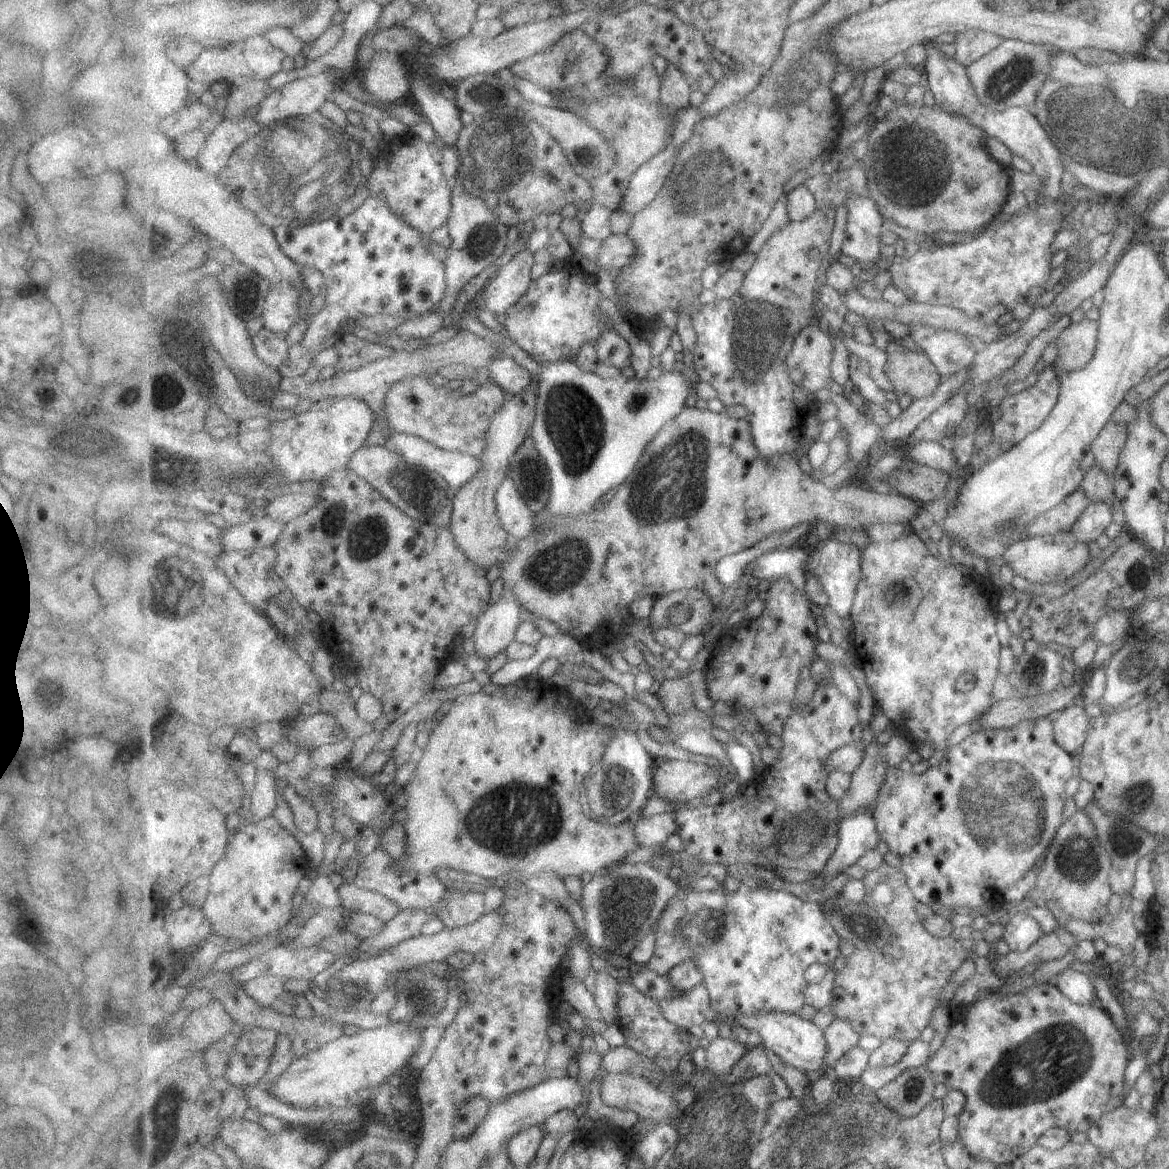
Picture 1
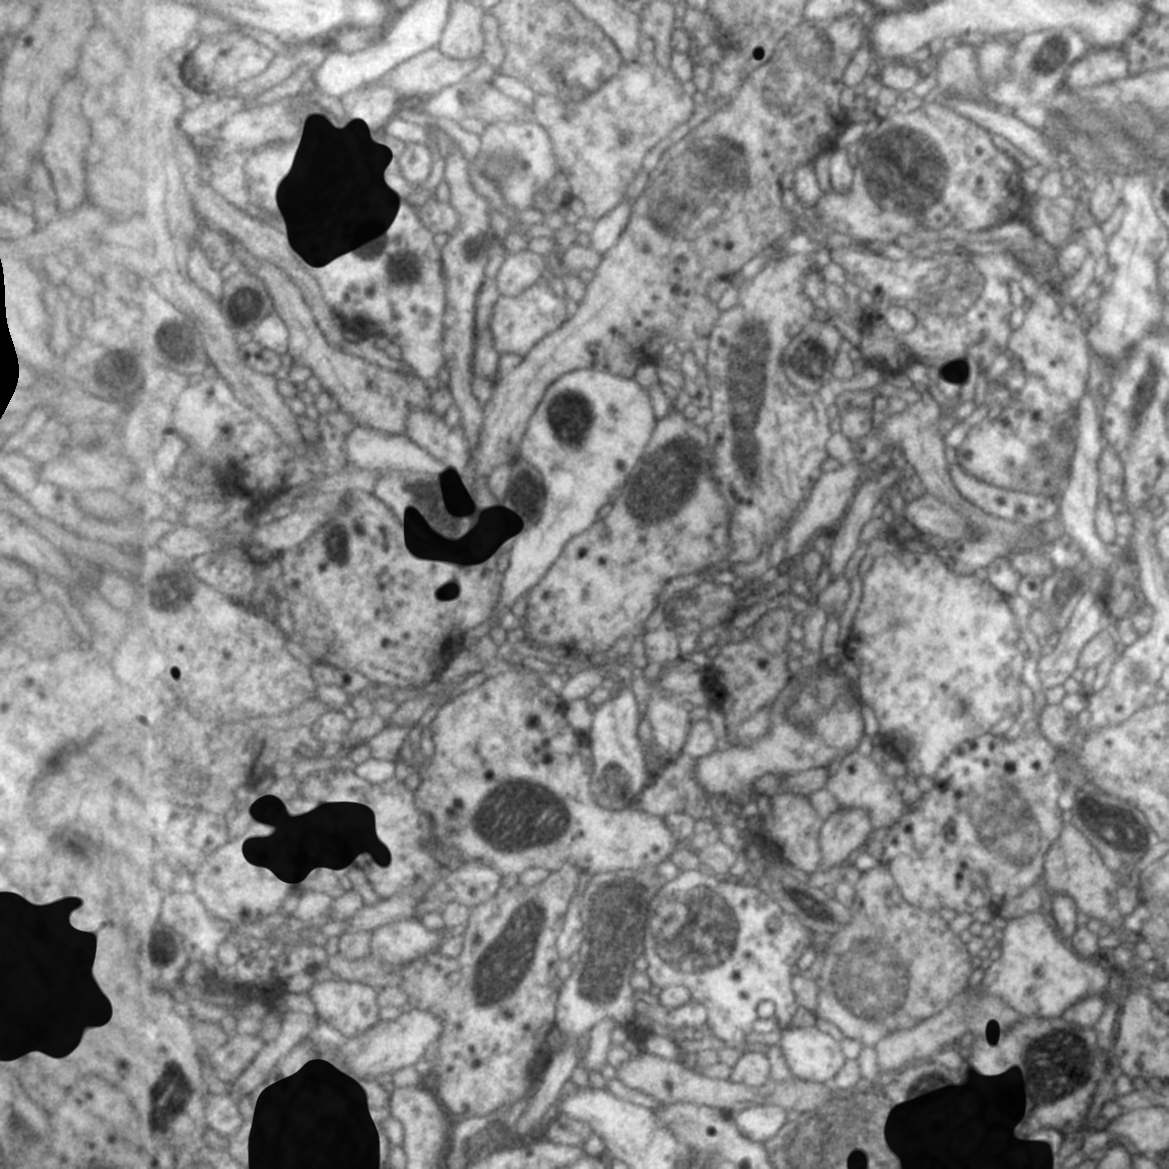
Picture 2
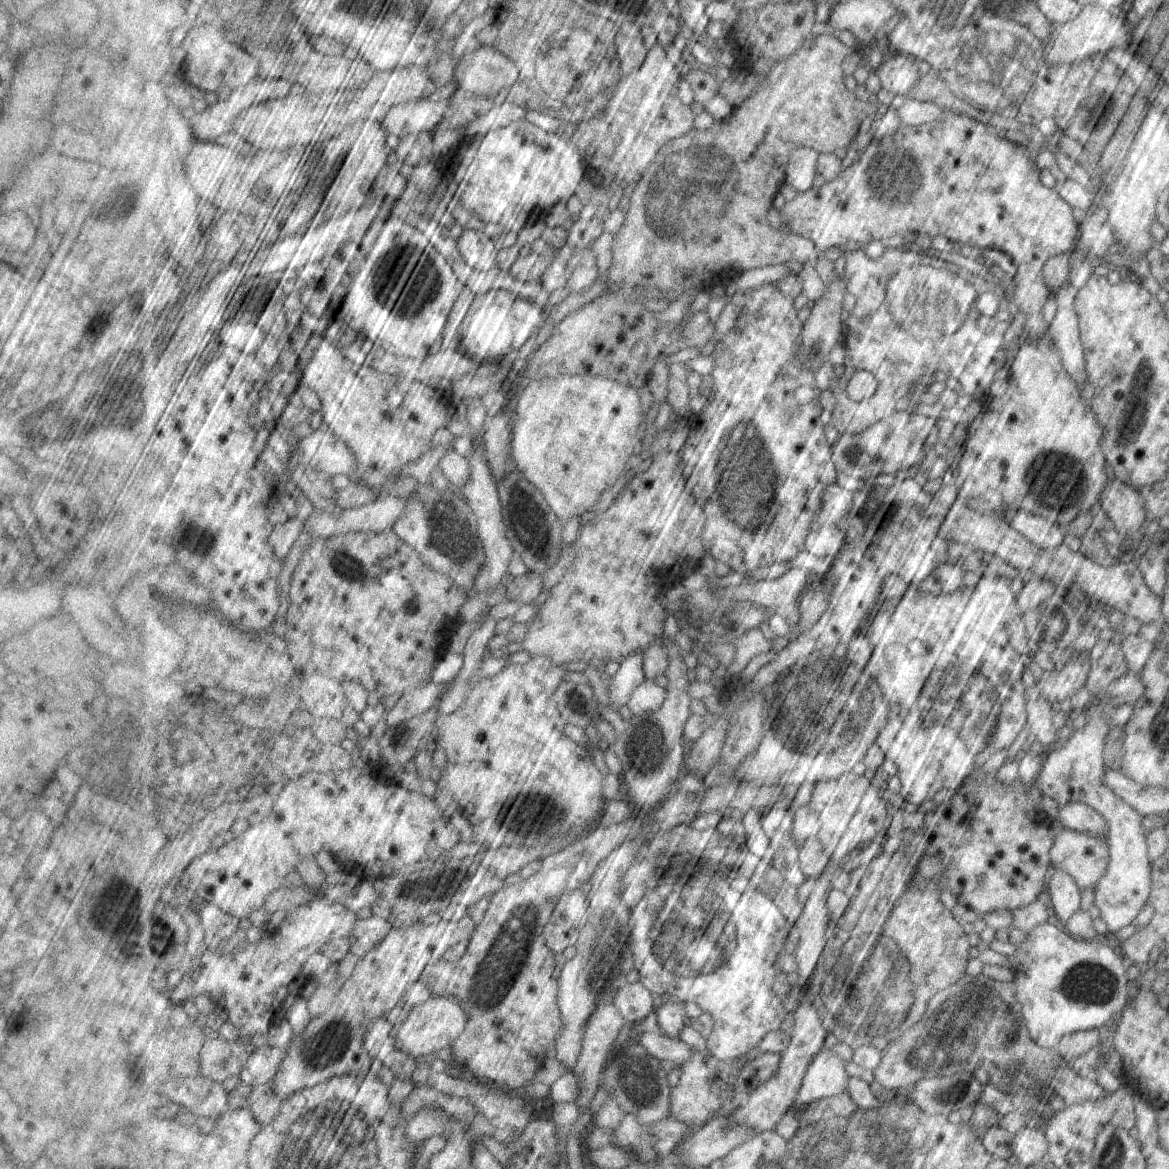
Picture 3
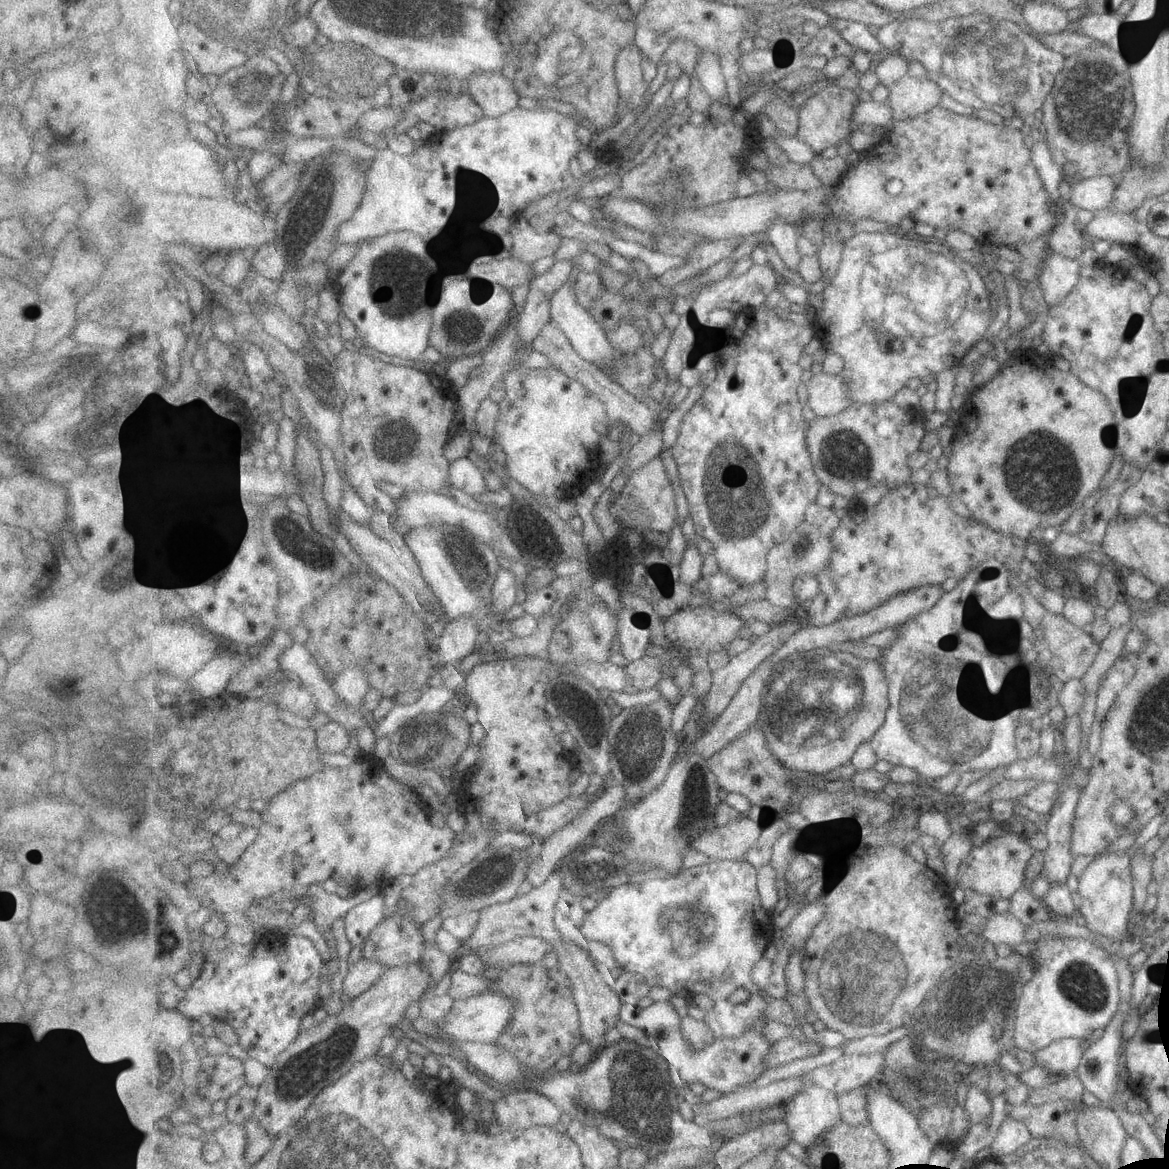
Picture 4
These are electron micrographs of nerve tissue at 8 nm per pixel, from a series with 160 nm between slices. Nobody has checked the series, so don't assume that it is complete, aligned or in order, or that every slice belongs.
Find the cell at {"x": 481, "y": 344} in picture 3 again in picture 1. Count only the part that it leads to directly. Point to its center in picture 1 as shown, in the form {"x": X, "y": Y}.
{"x": 561, "y": 313}

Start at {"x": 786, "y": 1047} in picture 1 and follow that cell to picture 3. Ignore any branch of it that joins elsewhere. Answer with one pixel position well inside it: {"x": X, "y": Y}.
{"x": 827, "y": 1078}

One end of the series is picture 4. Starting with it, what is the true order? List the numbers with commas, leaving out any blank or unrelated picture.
4, 3, 2, 1

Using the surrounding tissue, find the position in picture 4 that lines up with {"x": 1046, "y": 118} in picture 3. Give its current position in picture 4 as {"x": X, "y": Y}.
{"x": 1041, "y": 107}

